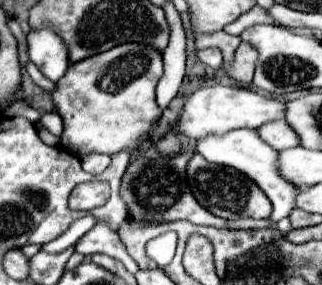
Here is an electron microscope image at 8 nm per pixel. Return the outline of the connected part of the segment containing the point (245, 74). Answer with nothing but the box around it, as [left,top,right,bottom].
[224,42,258,86]

